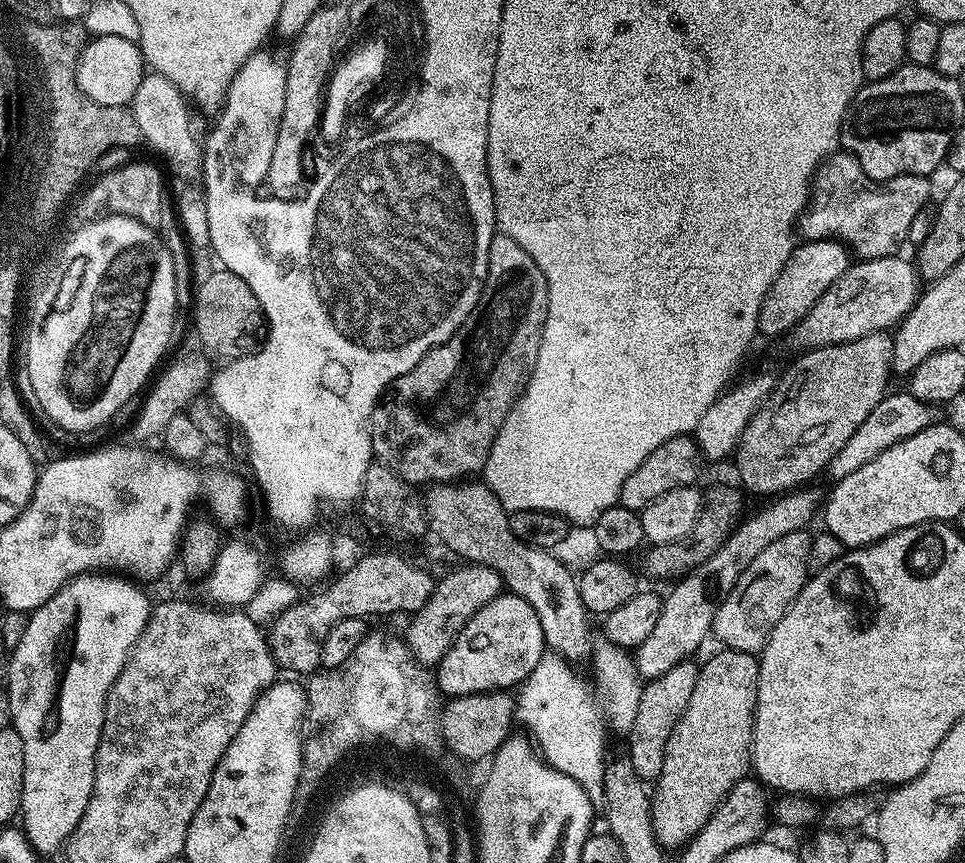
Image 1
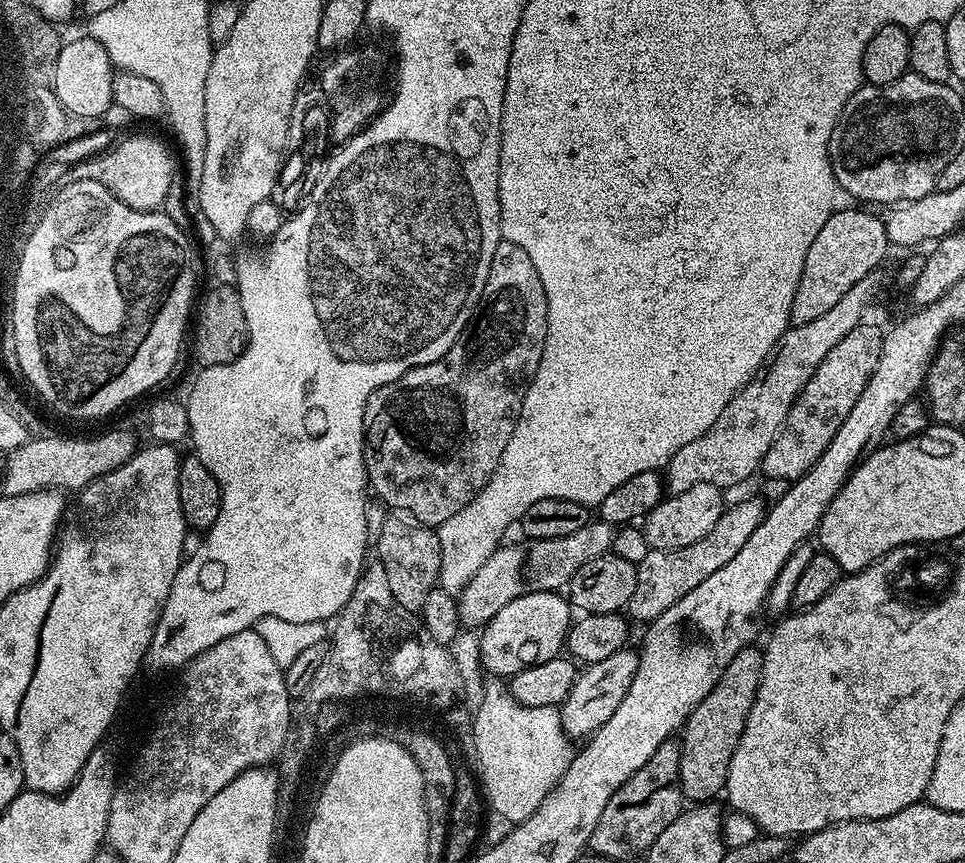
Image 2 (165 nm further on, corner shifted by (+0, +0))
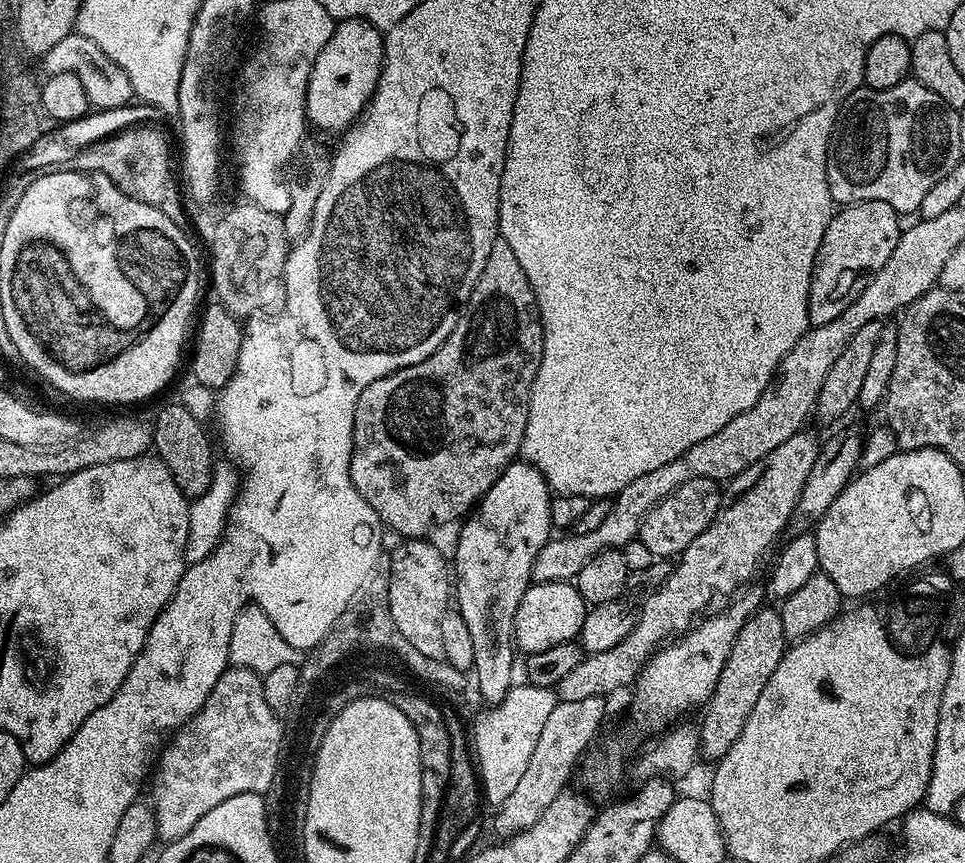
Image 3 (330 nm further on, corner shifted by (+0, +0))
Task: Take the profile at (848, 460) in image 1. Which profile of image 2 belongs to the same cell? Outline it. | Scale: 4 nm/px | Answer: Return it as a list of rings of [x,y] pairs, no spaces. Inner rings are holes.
[[[758,498],[742,500],[734,505],[732,503],[725,507],[722,518],[706,538],[698,538],[691,546],[682,550],[658,550],[651,549],[642,558],[638,566],[638,586],[634,586],[634,594],[630,594],[630,602],[626,609],[627,615],[633,621],[644,620],[651,622],[657,620],[678,598],[690,594],[694,586],[706,582],[710,574],[714,574],[721,566],[726,566],[739,550],[742,550],[743,543],[747,541],[754,530],[761,524],[766,515],[766,504]]]

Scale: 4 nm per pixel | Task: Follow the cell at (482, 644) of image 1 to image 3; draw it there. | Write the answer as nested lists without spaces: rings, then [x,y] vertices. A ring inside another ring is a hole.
[[[546,582],[545,584],[531,583],[526,594],[522,594],[522,602],[518,602],[518,610],[514,614],[512,638],[517,649],[524,654],[531,654],[538,650],[550,650],[550,646],[567,644],[575,641],[584,625],[584,615],[589,605],[582,598],[575,583]]]

